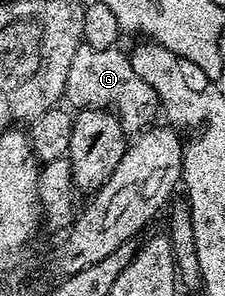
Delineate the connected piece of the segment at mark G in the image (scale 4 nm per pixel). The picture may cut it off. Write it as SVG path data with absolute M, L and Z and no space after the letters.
M87 46L78 48L72 66L68 66L64 100L74 110L109 106L127 134L138 134L155 123L154 115L157 117L160 112L158 95L144 78L140 78L140 74L136 74L136 70L132 70L129 55L120 49L118 46L106 50Z

